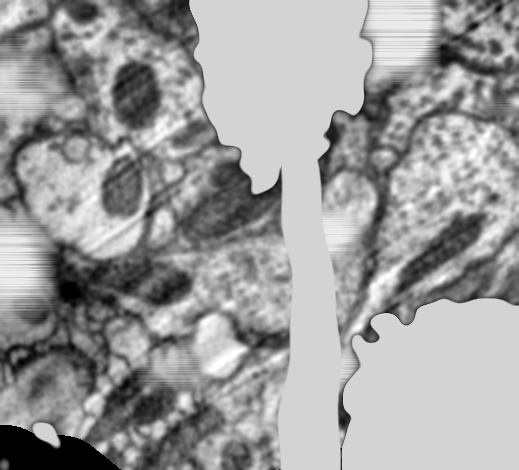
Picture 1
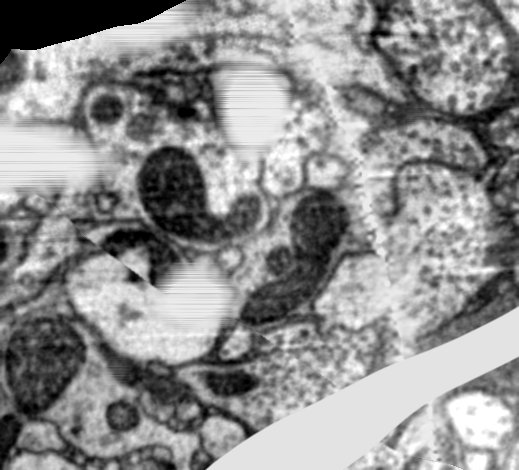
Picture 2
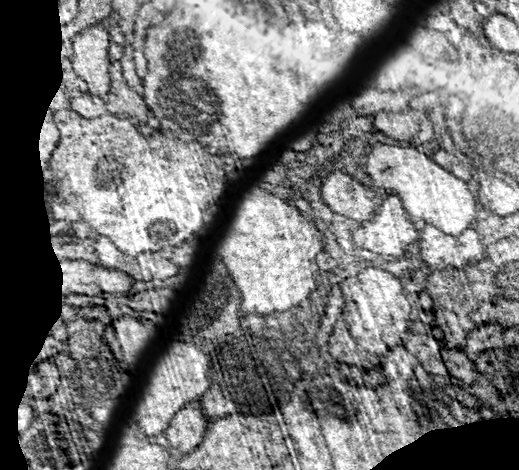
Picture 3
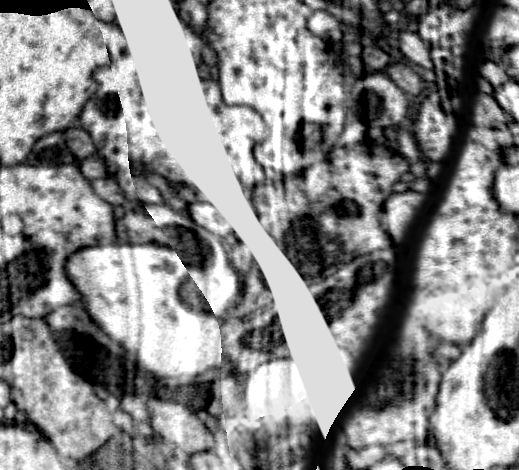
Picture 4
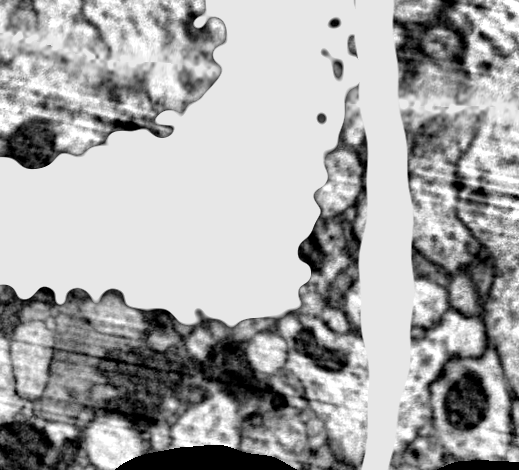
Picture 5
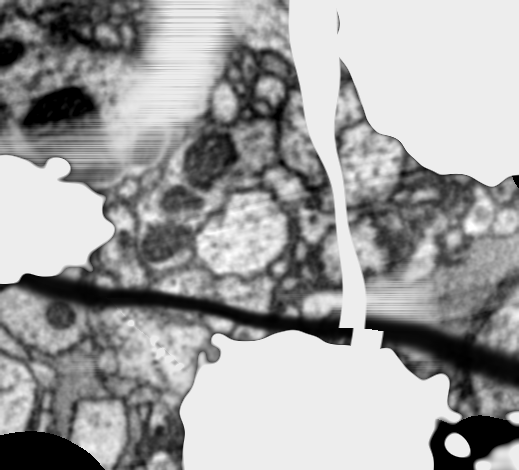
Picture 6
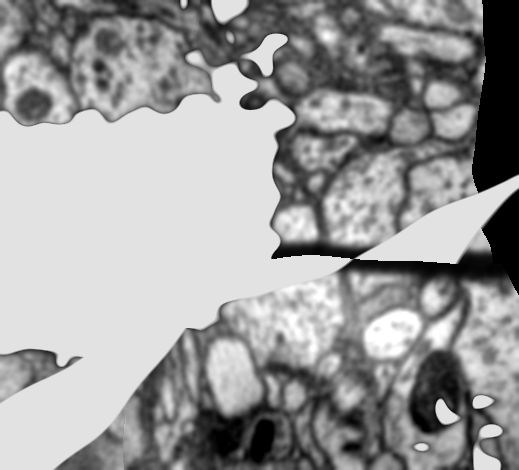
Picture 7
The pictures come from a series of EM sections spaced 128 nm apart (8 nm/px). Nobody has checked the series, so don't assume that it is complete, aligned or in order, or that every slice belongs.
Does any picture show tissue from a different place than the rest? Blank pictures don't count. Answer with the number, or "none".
3

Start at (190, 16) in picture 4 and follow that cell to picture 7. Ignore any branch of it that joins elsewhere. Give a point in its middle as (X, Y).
(60, 45)

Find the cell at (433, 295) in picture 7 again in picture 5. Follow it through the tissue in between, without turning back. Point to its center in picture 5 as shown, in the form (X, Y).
(463, 297)

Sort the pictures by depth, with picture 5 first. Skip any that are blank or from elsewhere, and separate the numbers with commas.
5, 7, 4, 1, 2, 6

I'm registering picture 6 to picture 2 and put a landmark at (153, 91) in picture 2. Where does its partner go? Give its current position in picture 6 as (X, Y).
(57, 25)

